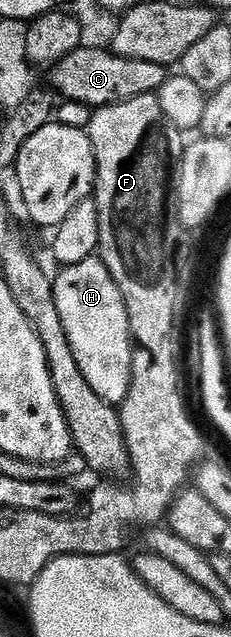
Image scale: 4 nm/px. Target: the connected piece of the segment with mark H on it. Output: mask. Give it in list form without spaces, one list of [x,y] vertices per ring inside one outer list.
[[[91,258],[63,267],[61,271],[53,277],[56,310],[60,310],[60,322],[64,322],[64,334],[68,334],[72,354],[76,354],[80,374],[88,378],[88,386],[100,398],[121,405],[130,389],[132,366],[132,339],[124,298],[101,259]]]

